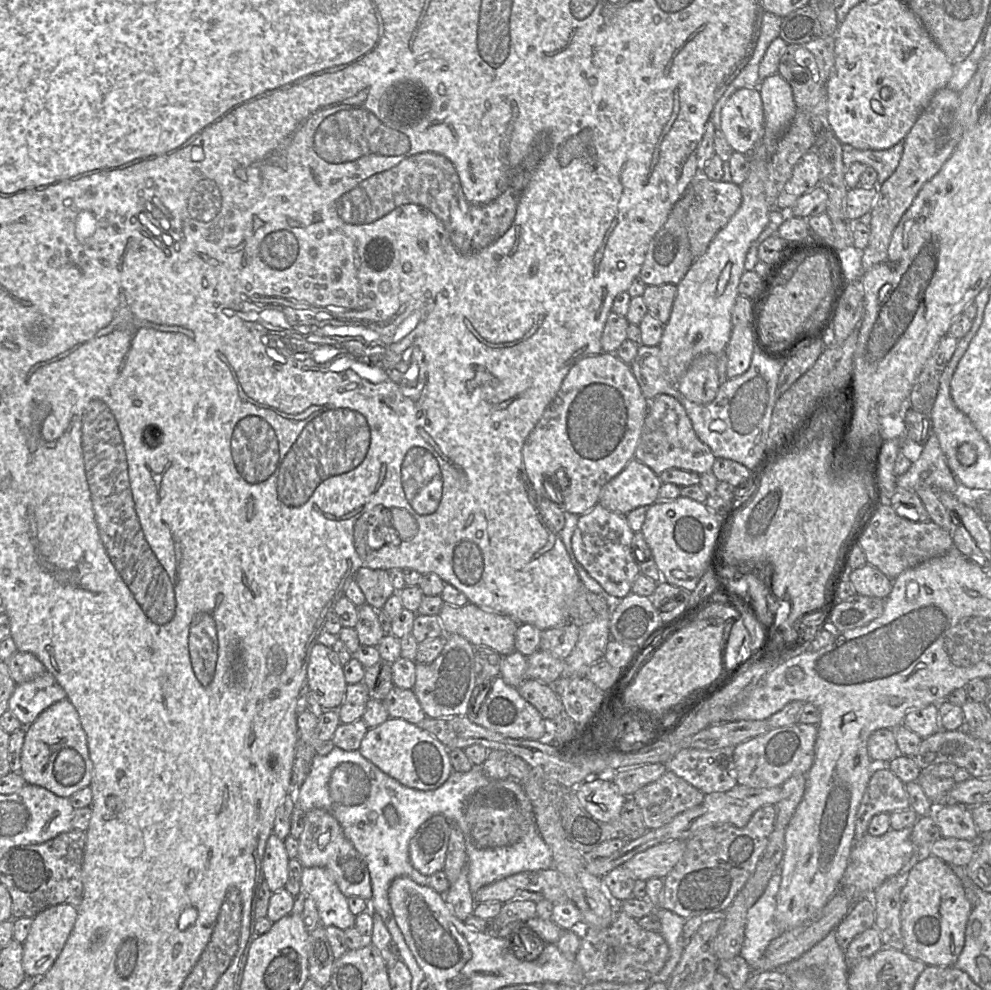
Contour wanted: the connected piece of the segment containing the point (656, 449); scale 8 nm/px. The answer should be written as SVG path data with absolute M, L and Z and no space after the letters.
M659 394L649 400L648 413L634 458L648 466L657 475L671 468L701 475L712 471L716 459L709 446L696 435L683 405L667 394Z

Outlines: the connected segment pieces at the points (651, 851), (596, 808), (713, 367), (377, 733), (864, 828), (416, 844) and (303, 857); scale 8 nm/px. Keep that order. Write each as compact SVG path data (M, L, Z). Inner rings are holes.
M686 840L667 841L636 854L624 866L636 880L664 879L681 859Z
M590 777L573 788L582 807L596 819L602 822L615 821L627 800L620 794L613 781Z
M698 355L678 381L678 390L696 404L705 405L712 402L720 387L717 365L717 355Z
M389 717L381 725L368 729L359 752L404 786L418 790L438 789L453 772L449 749L419 725L400 718Z
M877 765L870 777L864 792L857 815L855 826L855 841L867 834L871 819L880 813L891 814L910 808L905 784L889 769L887 765Z
M437 814L422 824L409 844L412 866L425 876L444 869L451 834L451 822Z
M318 808L305 812L304 830L298 842L297 859L304 868L325 868L346 898L361 897L370 902L373 892L367 863L345 836L340 823L333 815Z

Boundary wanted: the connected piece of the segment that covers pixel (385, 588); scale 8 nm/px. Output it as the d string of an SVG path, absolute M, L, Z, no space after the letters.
M361 567L354 579L365 595L366 603L375 610L381 610L388 598L395 593L389 573L385 569Z

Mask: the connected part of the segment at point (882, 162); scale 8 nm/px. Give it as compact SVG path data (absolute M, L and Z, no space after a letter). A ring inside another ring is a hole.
M903 141L883 150L859 150L843 145L843 163L846 167L859 162L873 167L877 172L877 185L884 183L896 170L904 149Z

